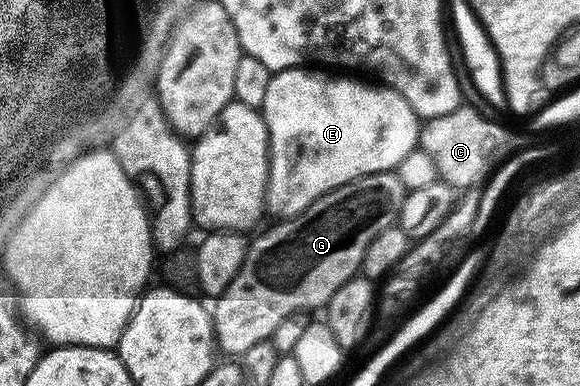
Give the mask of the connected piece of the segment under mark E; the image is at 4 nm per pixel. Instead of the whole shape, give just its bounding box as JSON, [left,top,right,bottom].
[263,68,419,220]

